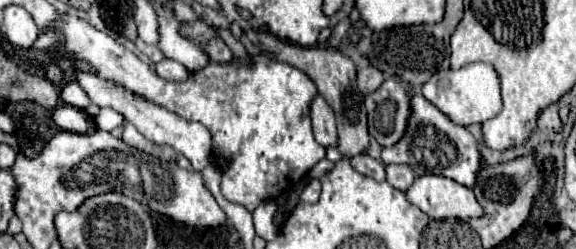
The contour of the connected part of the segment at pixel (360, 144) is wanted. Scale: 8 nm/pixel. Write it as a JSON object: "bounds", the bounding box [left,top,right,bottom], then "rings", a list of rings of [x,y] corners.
{"bounds":[240,31,368,157],"rings":[[[246,31],[240,39],[248,53],[262,53],[270,51],[276,59],[294,65],[296,69],[304,71],[318,87],[318,93],[330,103],[330,107],[336,113],[336,125],[338,125],[338,151],[344,157],[360,155],[368,149],[368,127],[366,127],[366,111],[364,111],[364,95],[356,87],[356,65],[352,57],[340,49],[328,49],[328,47],[300,47],[294,43],[286,43],[276,39],[268,31]]]}

